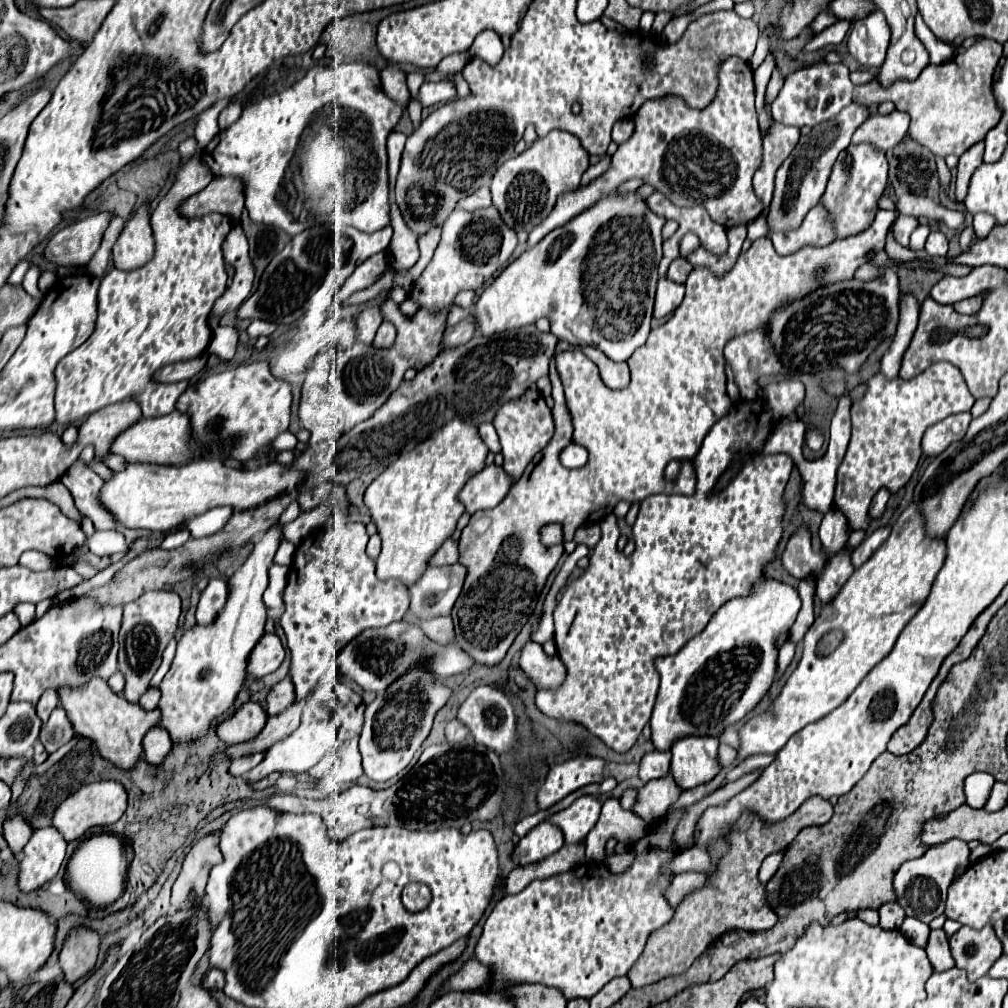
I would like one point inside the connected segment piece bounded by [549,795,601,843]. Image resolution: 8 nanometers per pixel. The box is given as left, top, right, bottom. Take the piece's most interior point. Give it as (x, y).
(576, 821)

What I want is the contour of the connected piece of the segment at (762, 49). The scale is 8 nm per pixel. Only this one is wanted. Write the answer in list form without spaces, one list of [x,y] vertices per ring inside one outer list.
[[[769,27],[767,29],[767,33],[763,33],[761,37],[759,37],[759,43],[757,43],[757,49],[755,49],[755,53],[753,53],[753,57],[749,59],[749,65],[753,67],[753,71],[765,61],[765,57],[767,57],[767,53],[769,53],[769,41],[771,41],[771,35],[773,35],[773,27]]]

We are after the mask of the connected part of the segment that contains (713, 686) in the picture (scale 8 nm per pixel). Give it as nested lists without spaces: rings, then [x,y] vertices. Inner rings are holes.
[[[763,577],[755,583],[753,593],[745,599],[733,599],[725,603],[709,621],[709,625],[693,637],[677,655],[659,657],[657,671],[661,675],[661,685],[651,717],[651,743],[657,751],[669,751],[671,743],[689,735],[713,735],[719,737],[725,727],[735,725],[747,713],[751,713],[759,701],[769,691],[775,671],[777,671],[777,649],[773,641],[791,629],[801,609],[797,589]]]

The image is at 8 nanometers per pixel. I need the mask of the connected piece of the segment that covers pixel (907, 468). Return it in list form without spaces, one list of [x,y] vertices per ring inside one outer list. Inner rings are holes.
[[[945,361],[933,363],[923,375],[909,381],[899,377],[887,379],[883,373],[875,373],[867,381],[865,395],[851,403],[853,433],[837,469],[833,497],[833,507],[847,517],[851,531],[867,531],[871,523],[867,509],[881,487],[897,493],[911,479],[921,459],[921,437],[925,429],[949,415],[971,411],[973,403],[975,397],[969,393],[961,371]]]

